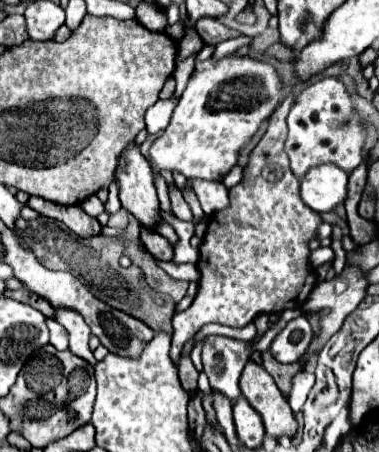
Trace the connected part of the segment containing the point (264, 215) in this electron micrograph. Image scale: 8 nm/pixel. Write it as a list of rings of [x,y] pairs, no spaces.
[[[287,97],[271,115],[269,129],[255,145],[249,155],[247,167],[243,167],[243,179],[229,189],[229,207],[213,213],[207,225],[207,233],[199,247],[197,269],[201,273],[199,291],[187,311],[173,317],[173,343],[171,357],[177,363],[185,343],[195,337],[195,333],[207,323],[221,323],[229,327],[245,327],[251,323],[257,313],[281,313],[285,309],[299,309],[307,301],[311,289],[315,287],[315,271],[309,265],[309,247],[307,243],[315,237],[315,229],[321,223],[319,213],[311,211],[299,195],[299,179],[289,171],[289,159],[285,153],[287,123],[285,117],[295,103],[293,97]]]

